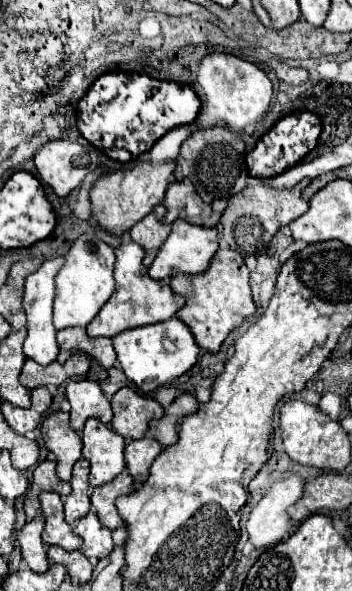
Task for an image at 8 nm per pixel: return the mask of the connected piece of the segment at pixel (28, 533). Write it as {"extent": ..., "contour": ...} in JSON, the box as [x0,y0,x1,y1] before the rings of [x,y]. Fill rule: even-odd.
{"extent":[16,514,50,574],"contour":[[[38,514],[34,520],[30,520],[22,530],[18,530],[16,538],[22,548],[22,558],[30,566],[30,570],[42,574],[48,570],[50,562],[46,556],[48,546],[42,542],[42,530],[44,530],[44,516]]]}

